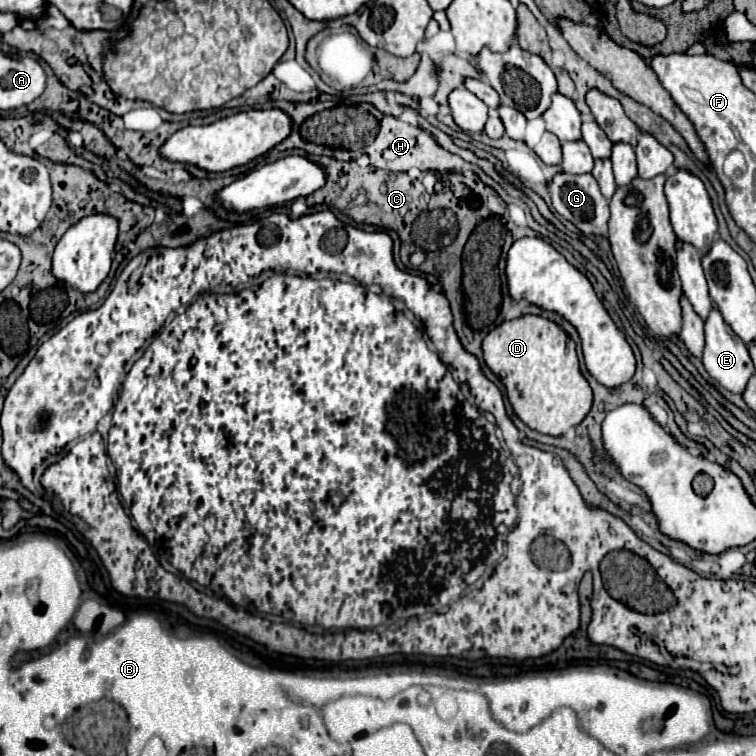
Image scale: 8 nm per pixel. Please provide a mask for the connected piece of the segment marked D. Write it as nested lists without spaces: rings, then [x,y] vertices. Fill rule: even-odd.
[[[520,316],[502,322],[482,340],[482,354],[486,366],[506,386],[514,414],[528,428],[548,436],[562,436],[590,412],[590,384],[580,374],[574,342],[558,324],[542,316]]]

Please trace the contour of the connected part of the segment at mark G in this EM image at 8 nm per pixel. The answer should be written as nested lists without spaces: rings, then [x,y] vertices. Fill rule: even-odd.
[[[556,174],[554,180],[550,182],[550,196],[552,196],[552,204],[556,208],[556,212],[570,220],[584,236],[606,236],[608,234],[608,218],[610,218],[610,210],[608,210],[608,200],[600,194],[598,182],[594,180],[592,174],[582,174],[582,176],[574,176],[574,174]]]

